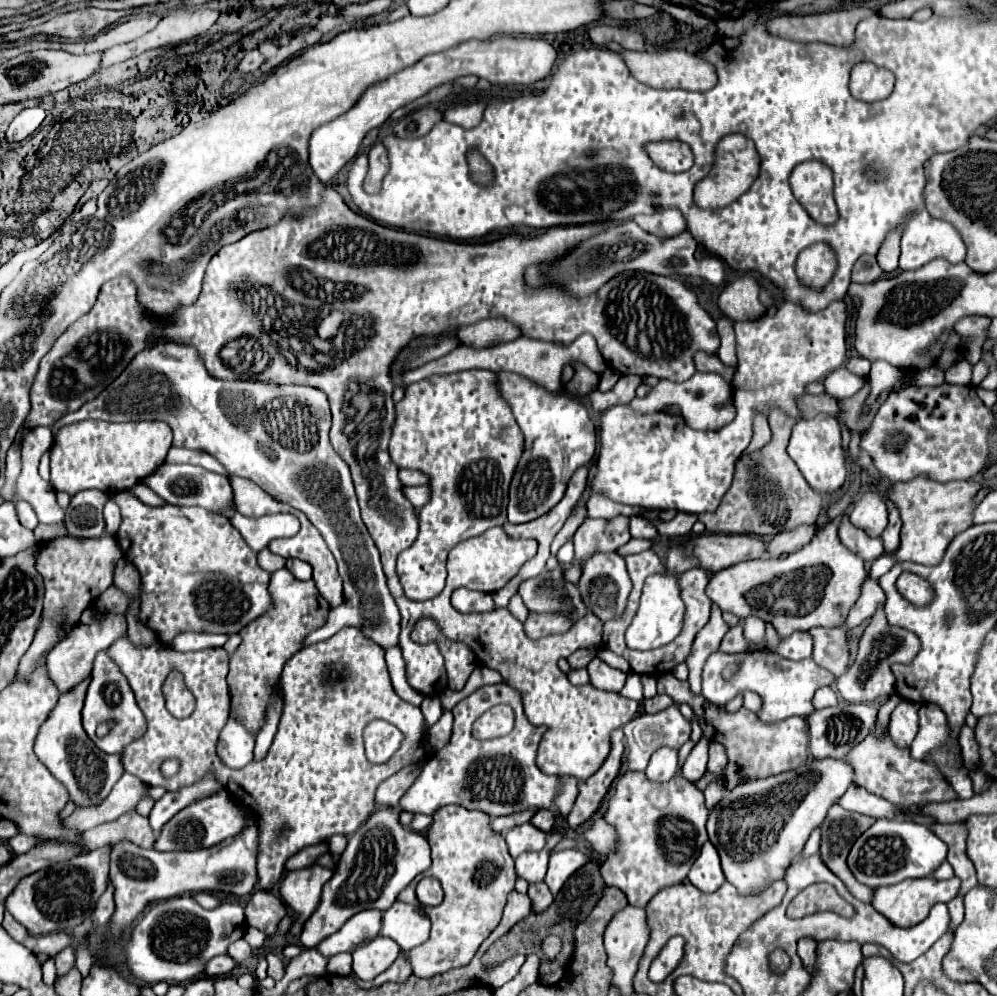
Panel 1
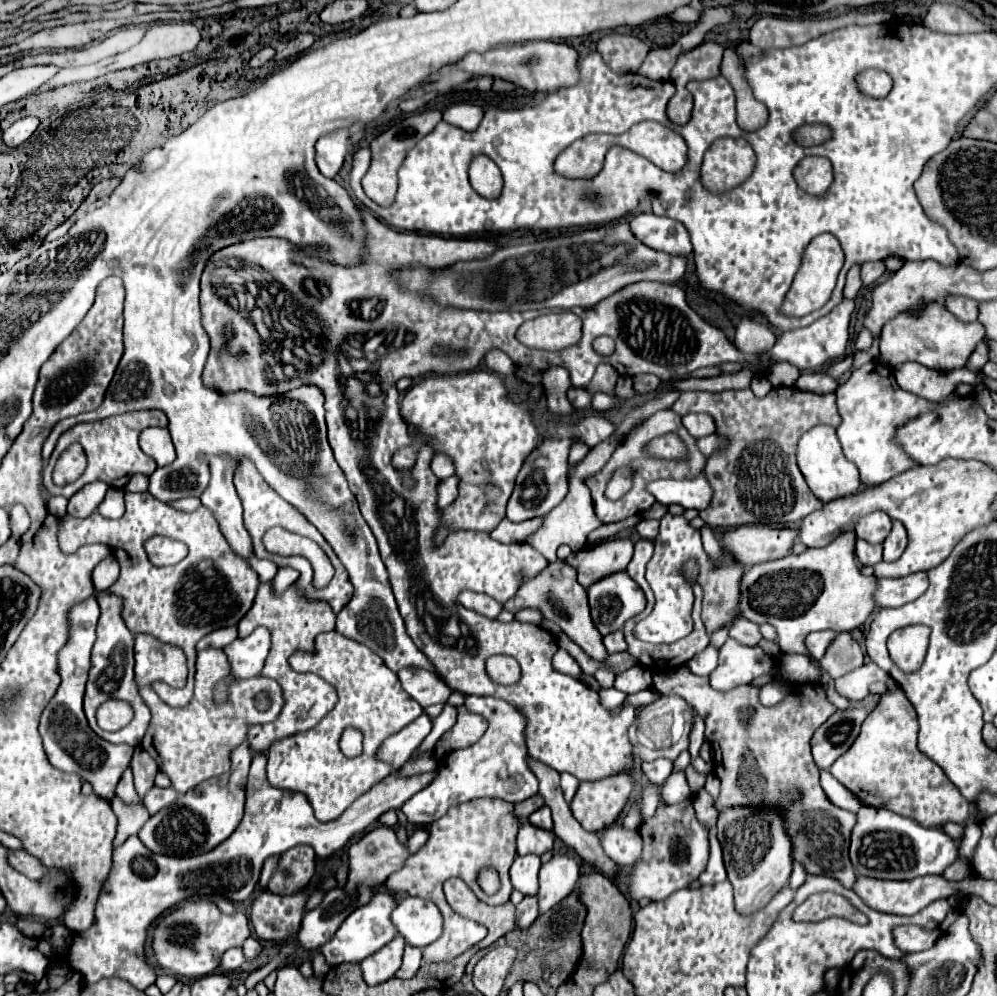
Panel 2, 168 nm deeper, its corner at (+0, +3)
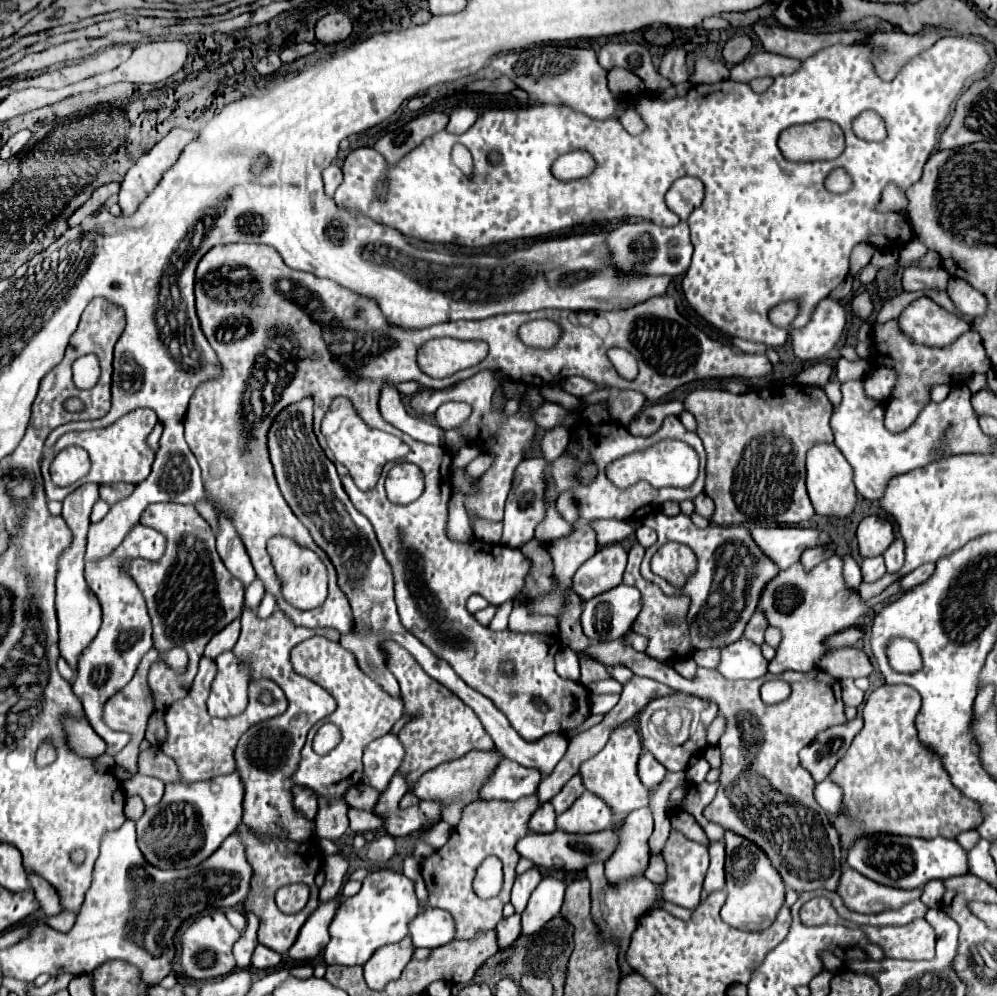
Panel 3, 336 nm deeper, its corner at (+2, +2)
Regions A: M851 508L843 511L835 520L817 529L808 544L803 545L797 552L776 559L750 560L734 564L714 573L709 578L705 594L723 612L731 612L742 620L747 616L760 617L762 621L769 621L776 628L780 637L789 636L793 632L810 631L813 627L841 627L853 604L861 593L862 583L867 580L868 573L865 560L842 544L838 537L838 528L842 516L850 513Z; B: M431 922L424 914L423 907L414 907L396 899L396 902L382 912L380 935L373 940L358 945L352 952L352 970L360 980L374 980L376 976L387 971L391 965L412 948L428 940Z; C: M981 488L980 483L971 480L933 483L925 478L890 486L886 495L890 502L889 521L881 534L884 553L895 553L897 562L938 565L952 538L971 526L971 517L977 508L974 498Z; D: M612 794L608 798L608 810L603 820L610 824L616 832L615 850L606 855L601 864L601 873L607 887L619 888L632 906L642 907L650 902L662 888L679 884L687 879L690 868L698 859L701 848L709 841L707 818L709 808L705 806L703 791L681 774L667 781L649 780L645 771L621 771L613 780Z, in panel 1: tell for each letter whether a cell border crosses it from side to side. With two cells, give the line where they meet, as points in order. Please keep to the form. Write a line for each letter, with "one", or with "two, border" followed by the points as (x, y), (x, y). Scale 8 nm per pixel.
A: one
B: two, border (380, 935), (389, 937), (402, 953)
C: two, border (890, 504), (898, 510), (902, 523), (896, 553)
D: one

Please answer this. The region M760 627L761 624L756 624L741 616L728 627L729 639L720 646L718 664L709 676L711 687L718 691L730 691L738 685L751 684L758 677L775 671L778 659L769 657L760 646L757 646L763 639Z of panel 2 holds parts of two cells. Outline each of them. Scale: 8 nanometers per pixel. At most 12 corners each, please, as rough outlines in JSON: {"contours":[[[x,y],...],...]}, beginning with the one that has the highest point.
{"contours":[[[741,617],[729,626],[729,638],[749,647],[763,639],[761,624]],[[729,638],[710,686],[730,691],[775,671],[760,646]]]}

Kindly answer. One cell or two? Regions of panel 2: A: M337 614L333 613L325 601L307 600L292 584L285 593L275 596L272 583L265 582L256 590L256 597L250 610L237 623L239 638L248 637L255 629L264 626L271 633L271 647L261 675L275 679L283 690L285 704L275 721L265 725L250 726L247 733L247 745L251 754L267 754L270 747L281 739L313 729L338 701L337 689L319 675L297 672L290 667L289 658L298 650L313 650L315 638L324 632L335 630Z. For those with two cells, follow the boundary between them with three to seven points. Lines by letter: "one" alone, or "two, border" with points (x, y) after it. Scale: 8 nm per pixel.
A: one

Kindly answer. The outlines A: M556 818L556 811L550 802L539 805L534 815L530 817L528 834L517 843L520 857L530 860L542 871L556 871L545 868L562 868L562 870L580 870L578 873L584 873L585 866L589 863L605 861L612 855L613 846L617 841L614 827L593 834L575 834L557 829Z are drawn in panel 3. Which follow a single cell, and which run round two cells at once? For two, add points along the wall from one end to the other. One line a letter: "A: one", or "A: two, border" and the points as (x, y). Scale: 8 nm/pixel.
A: two, border (556, 829), (548, 832), (529, 831)

